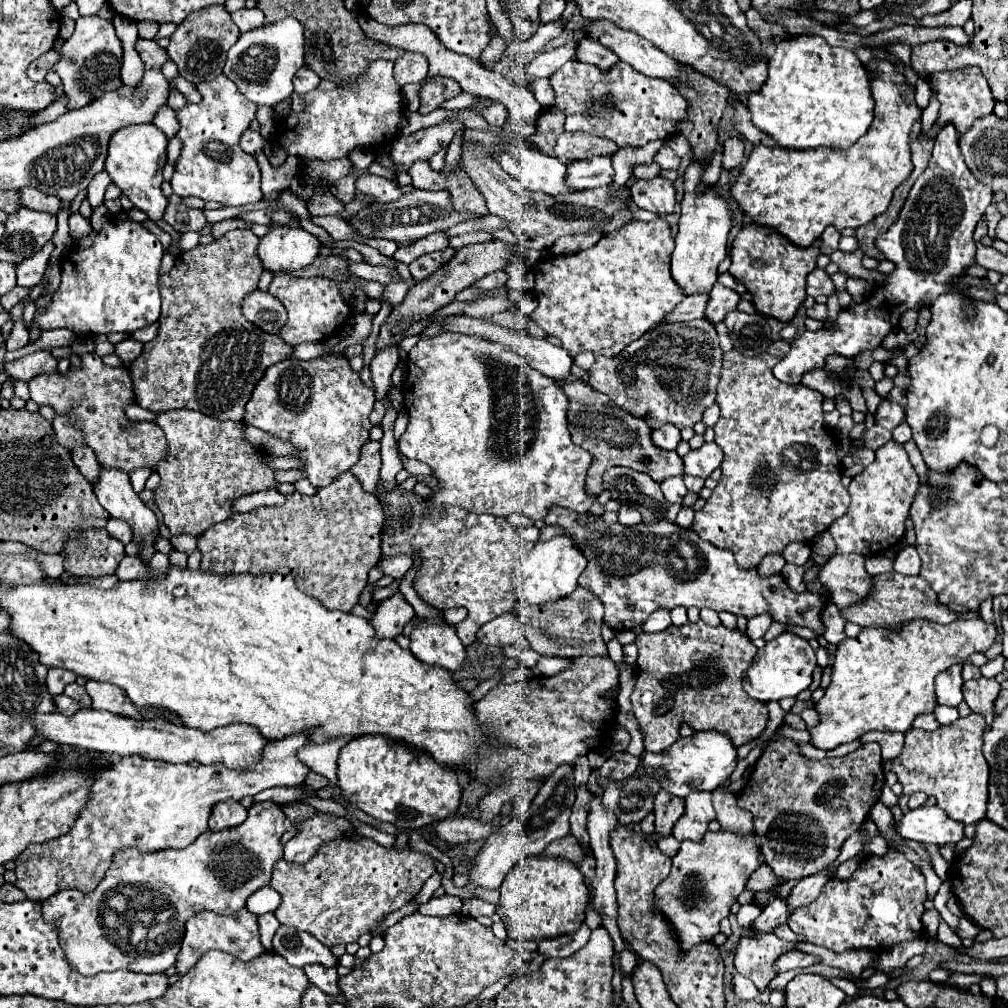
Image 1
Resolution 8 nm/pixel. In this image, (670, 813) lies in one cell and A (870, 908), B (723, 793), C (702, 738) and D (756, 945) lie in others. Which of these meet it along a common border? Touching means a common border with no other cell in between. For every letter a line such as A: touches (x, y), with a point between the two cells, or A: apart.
A: apart
B: apart
C: touches (672, 793)
D: apart

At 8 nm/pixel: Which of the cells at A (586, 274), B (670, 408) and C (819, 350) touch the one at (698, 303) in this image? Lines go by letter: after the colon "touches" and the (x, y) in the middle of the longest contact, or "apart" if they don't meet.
A: touches (674, 309)
B: touches (684, 321)
C: apart

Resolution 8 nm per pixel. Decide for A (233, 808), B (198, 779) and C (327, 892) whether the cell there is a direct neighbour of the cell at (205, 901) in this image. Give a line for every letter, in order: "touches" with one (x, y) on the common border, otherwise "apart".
A: touches (231, 827)
B: touches (114, 855)
C: touches (272, 871)

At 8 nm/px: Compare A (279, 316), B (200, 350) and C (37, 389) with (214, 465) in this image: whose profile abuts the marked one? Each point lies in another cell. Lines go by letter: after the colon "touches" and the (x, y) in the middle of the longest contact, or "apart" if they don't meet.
A: apart
B: touches (201, 413)
C: touches (166, 442)

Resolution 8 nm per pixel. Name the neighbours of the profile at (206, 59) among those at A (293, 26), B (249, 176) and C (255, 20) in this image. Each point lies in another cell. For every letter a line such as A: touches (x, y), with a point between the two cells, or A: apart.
A: touches (227, 52)
B: touches (210, 79)
C: touches (235, 23)

